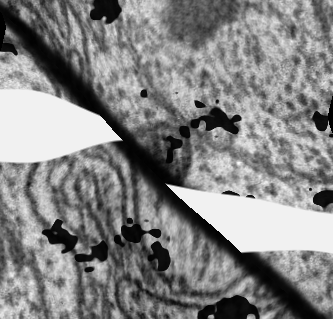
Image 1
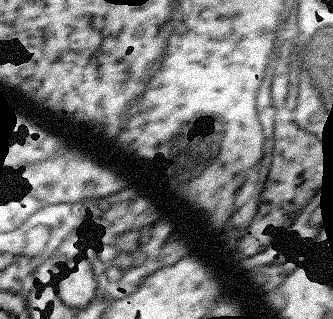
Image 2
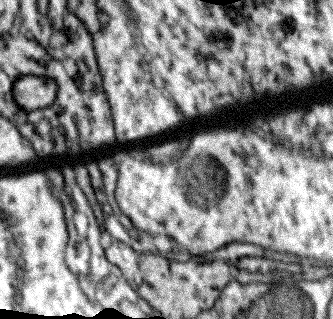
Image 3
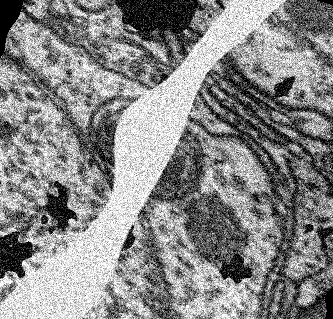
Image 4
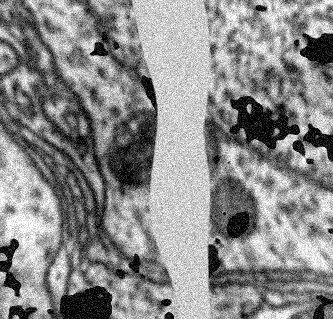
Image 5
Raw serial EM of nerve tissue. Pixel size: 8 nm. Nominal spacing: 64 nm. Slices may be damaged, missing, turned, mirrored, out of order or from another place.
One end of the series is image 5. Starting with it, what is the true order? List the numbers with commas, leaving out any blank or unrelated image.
5, 4, 3, 2, 1

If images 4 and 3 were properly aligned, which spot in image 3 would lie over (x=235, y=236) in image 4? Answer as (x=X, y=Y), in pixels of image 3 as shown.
(x=204, y=203)

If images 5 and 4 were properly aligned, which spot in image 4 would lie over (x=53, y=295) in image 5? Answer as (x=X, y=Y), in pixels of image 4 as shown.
(x=332, y=124)

